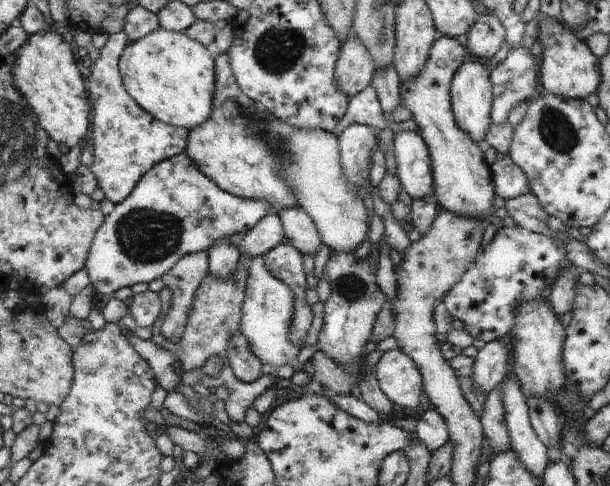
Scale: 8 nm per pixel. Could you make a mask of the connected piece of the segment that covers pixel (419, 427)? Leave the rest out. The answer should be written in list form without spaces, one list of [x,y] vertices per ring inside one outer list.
[[[431,408],[424,411],[417,421],[414,434],[420,442],[424,442],[424,446],[428,446],[430,452],[444,448],[451,441],[448,424],[446,424],[444,416],[438,410]]]

